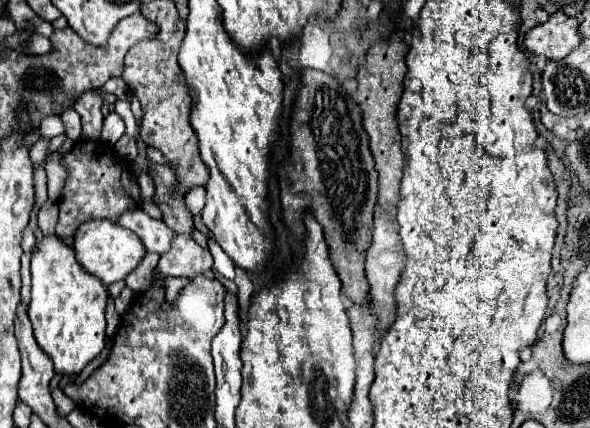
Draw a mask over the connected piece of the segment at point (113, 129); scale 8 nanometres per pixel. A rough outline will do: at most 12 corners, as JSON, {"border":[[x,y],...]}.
{"border":[[109,114],[103,122],[101,140],[113,146],[125,134],[119,114]]}

